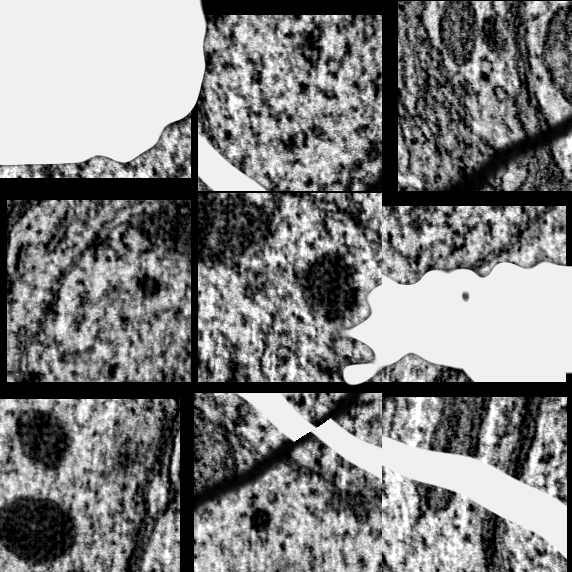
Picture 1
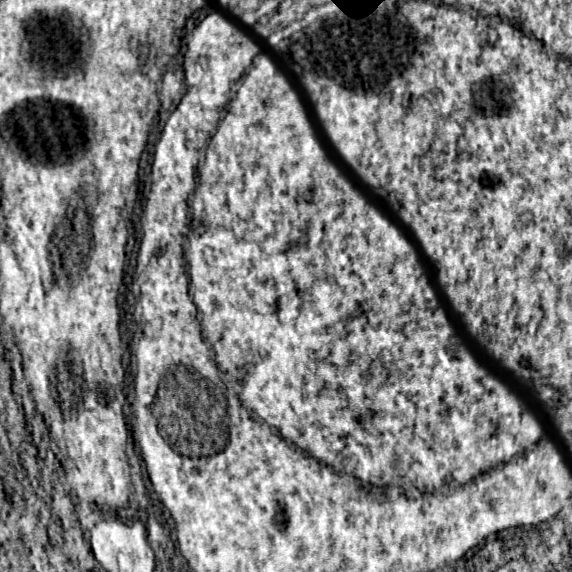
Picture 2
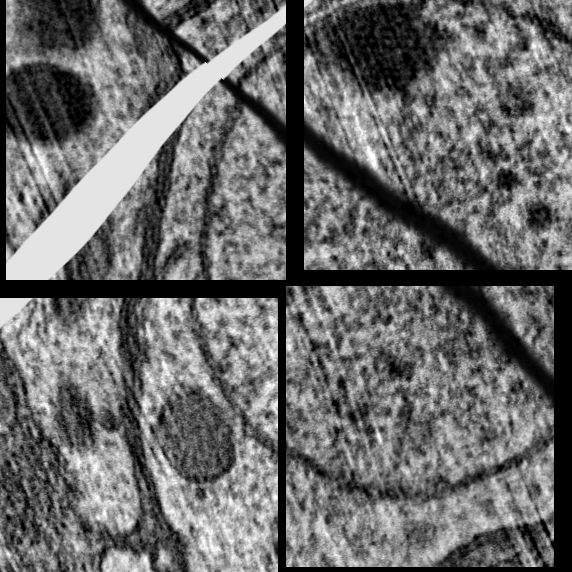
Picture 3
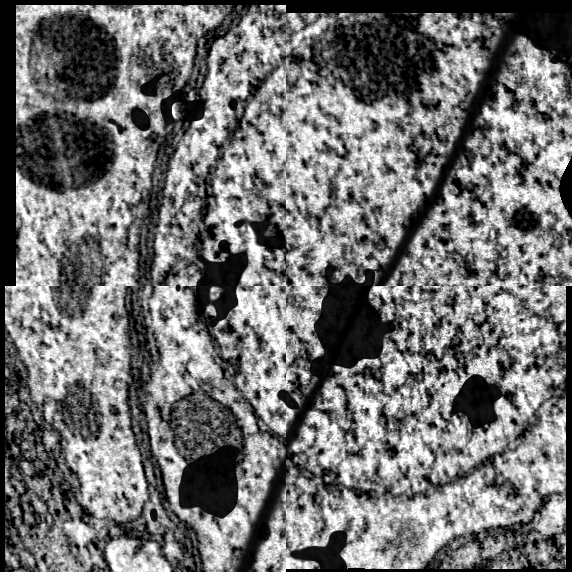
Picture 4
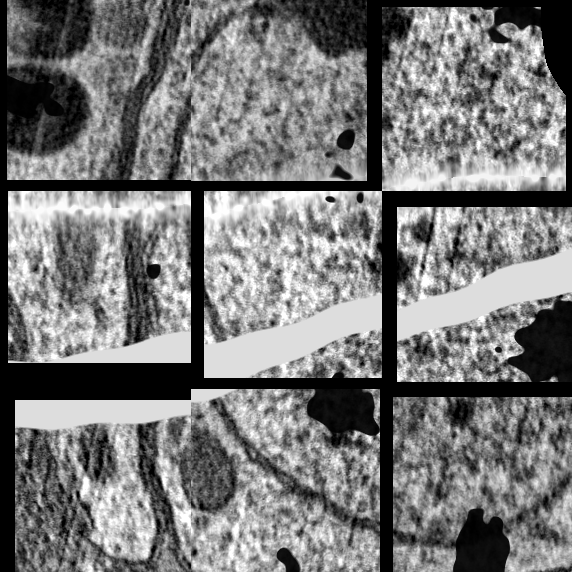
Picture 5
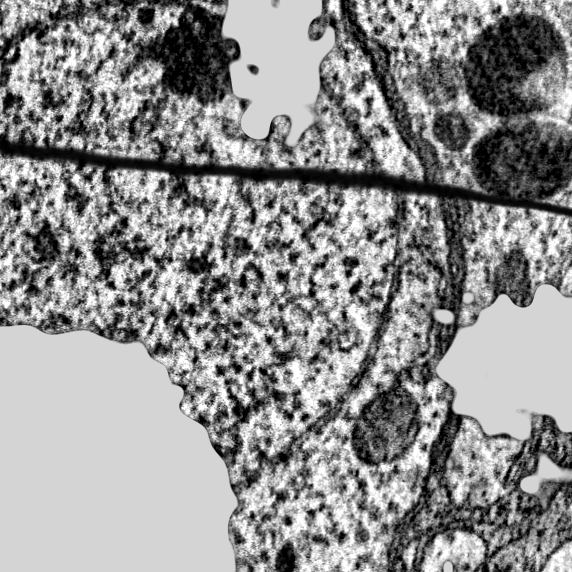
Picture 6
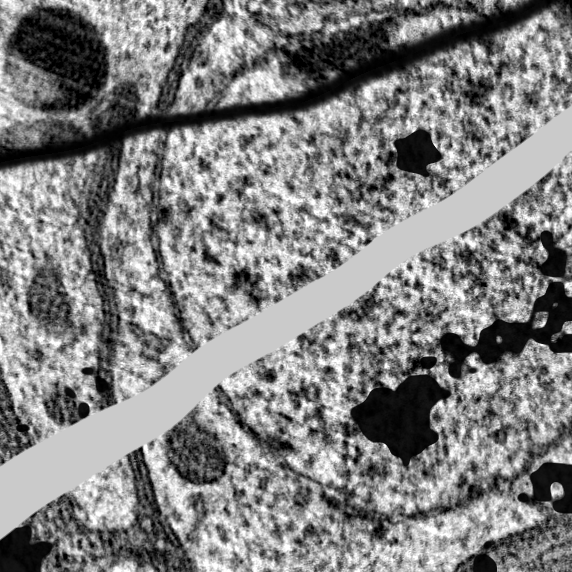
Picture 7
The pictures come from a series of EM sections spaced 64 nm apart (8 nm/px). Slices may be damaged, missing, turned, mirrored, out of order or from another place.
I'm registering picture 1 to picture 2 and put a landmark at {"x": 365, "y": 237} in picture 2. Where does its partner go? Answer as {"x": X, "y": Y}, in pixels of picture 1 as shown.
{"x": 374, "y": 81}

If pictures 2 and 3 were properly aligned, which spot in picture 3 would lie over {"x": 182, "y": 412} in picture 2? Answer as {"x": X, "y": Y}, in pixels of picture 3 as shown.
{"x": 188, "y": 432}

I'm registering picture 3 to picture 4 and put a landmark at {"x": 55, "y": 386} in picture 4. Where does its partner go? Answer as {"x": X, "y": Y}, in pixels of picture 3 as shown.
{"x": 52, "y": 403}

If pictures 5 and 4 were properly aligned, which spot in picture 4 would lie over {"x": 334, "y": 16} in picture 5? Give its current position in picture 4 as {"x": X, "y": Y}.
{"x": 369, "y": 64}

